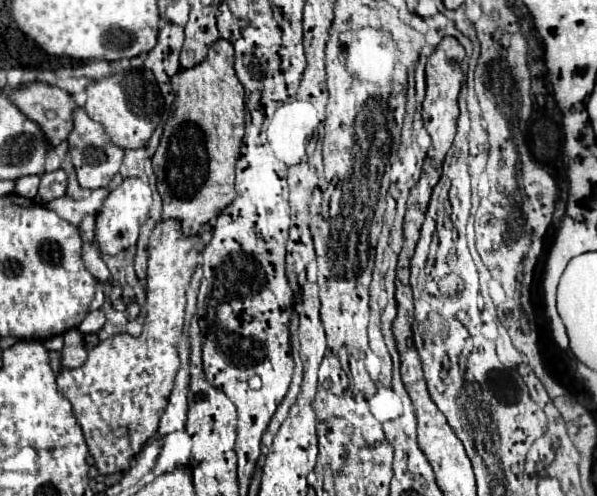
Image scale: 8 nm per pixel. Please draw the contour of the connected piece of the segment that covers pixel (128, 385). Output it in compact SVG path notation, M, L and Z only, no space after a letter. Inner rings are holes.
M166 219L160 221L152 235L150 235L150 259L148 259L148 277L146 277L146 319L144 329L140 337L133 337L125 333L114 335L102 343L98 343L90 353L82 367L78 369L64 369L58 377L58 391L70 401L72 413L76 417L76 423L84 431L86 445L90 449L90 455L94 457L94 463L98 465L98 471L102 475L112 475L118 471L126 471L130 465L130 459L142 449L142 445L158 431L160 417L166 409L170 391L174 387L174 377L180 367L176 345L182 337L182 325L184 325L184 307L186 307L186 289L190 283L190 277L196 269L198 253L204 249L206 243L212 239L212 227L206 223L200 227L198 235L184 235L178 219Z

